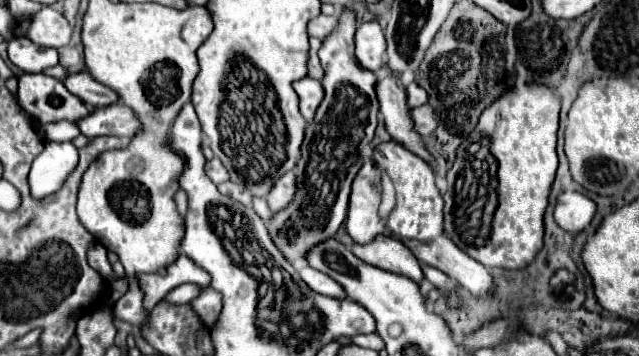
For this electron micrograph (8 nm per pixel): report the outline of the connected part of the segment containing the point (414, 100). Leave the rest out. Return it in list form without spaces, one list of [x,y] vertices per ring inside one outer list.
[[[415,81],[407,85],[407,97],[409,97],[409,107],[411,109],[429,103],[429,93],[425,93],[425,89],[421,89]]]

